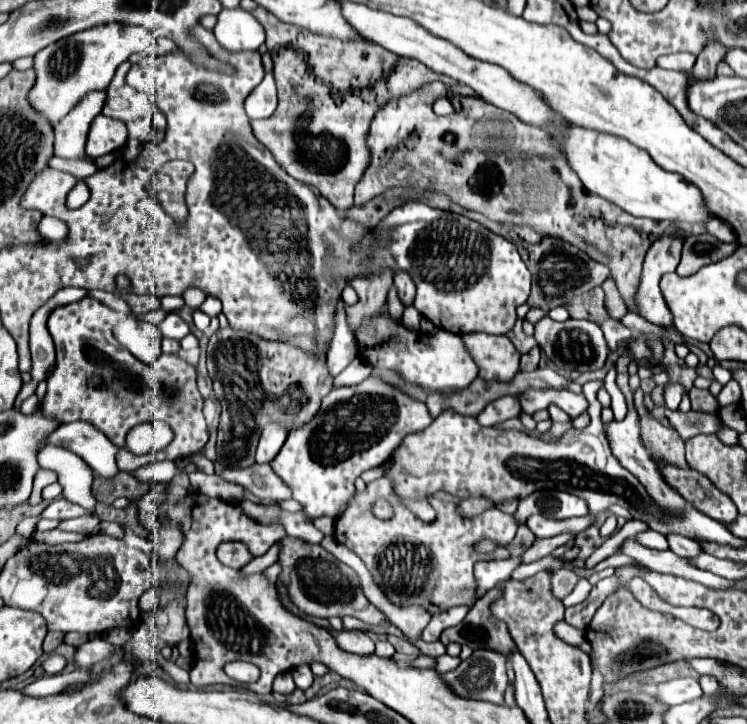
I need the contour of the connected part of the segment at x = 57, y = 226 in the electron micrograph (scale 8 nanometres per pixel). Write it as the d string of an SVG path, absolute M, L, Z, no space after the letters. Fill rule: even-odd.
M43 217L37 229L39 229L41 237L47 237L49 241L63 241L69 235L67 225L55 217Z

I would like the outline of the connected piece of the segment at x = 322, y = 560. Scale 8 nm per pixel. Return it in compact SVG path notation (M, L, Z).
M285 537L279 541L279 583L289 589L291 603L299 607L299 611L313 615L313 617L357 617L365 623L383 623L385 615L367 601L363 595L357 575L343 563L339 563L329 551L325 551L321 545L305 543L295 537Z

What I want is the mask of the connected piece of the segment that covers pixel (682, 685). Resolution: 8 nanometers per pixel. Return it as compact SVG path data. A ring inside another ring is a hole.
M683 677L683 679L671 679L659 685L657 691L657 699L665 705L665 707L673 707L679 703L687 703L691 699L699 699L703 695L699 681L695 677Z

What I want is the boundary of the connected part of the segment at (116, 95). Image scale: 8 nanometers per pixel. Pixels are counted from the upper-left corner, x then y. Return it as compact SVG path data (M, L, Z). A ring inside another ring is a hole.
M129 61L119 65L111 85L105 91L107 99L103 105L103 115L125 121L125 123L133 121L137 117L143 117L145 111L151 107L145 93L139 93L125 83L125 75L127 75L129 67L131 67Z

